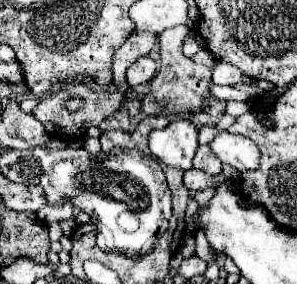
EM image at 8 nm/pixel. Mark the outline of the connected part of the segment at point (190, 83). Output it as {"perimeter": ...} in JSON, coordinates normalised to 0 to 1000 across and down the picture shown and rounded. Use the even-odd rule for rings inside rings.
{"perimeter":[[[579,95],[532,123],[539,243],[532,243],[532,271],[519,271],[505,292],[519,335],[492,335],[478,349],[478,398],[599,412],[599,405],[626,405],[626,398],[633,405],[673,398],[680,377],[694,377],[700,335],[707,335],[707,292],[714,292],[714,236],[667,229],[667,222],[640,215],[633,201],[620,201],[620,187],[613,187],[620,123],[626,123],[626,95]],[[525,327],[532,327],[532,349],[525,349]]]}

